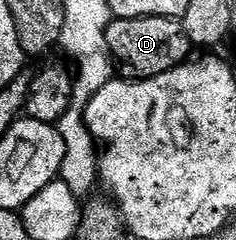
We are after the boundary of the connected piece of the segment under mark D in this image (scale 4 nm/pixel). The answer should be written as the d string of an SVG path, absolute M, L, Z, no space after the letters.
M117 18L108 26L108 50L115 65L133 79L162 76L176 66L189 61L193 53L192 41L186 36L183 25L175 18Z

